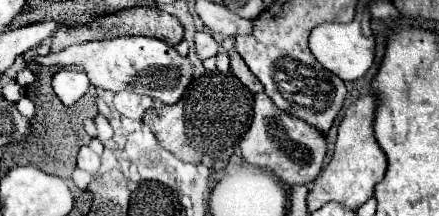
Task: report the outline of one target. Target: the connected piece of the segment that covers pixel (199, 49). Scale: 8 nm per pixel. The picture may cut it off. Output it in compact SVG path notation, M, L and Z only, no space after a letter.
M198 31L194 35L194 43L196 43L196 55L200 61L206 61L208 57L214 57L218 53L218 43L214 41L214 37L210 33Z

